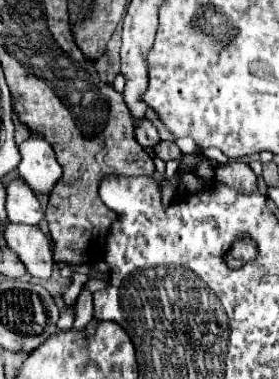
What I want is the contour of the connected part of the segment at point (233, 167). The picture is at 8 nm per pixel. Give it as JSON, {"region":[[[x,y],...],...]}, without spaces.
{"region":[[[229,161],[225,165],[219,165],[215,169],[215,181],[229,185],[241,193],[253,193],[259,191],[257,177],[253,169],[245,161]]]}

